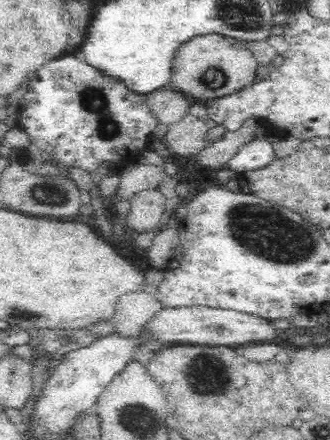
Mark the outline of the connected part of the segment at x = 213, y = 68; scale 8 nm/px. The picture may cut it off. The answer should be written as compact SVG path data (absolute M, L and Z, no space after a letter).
M218 33L198 34L175 51L169 81L186 96L212 100L252 85L258 66L246 40Z

